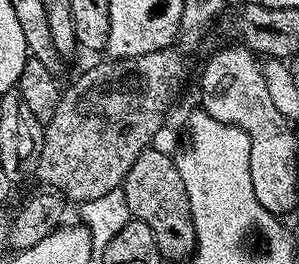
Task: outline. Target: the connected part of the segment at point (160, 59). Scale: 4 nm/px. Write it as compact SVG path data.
M160 48L125 60L105 59L105 64L86 69L69 88L67 85L54 118L46 121L35 179L76 202L101 198L121 187L138 154L155 141L168 103L184 80L185 53L174 49Z

